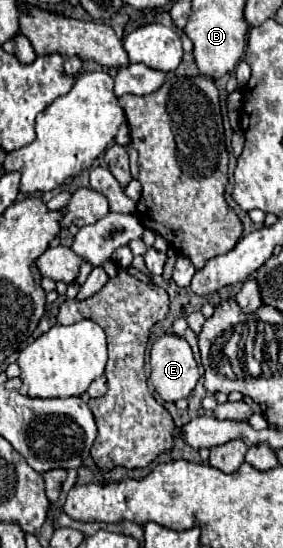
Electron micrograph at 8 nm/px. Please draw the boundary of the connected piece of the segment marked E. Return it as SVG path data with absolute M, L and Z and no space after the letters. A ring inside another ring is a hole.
M159 335L151 347L151 381L165 401L189 397L199 381L197 363L185 337Z

